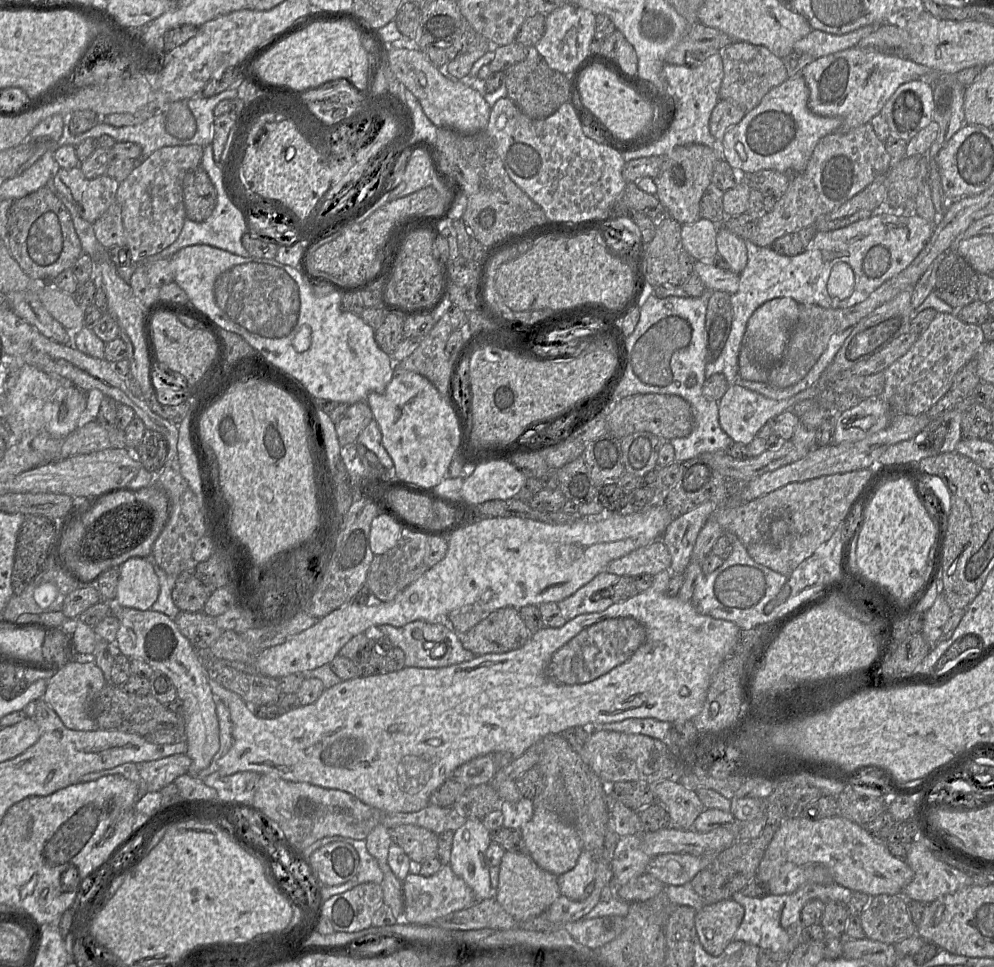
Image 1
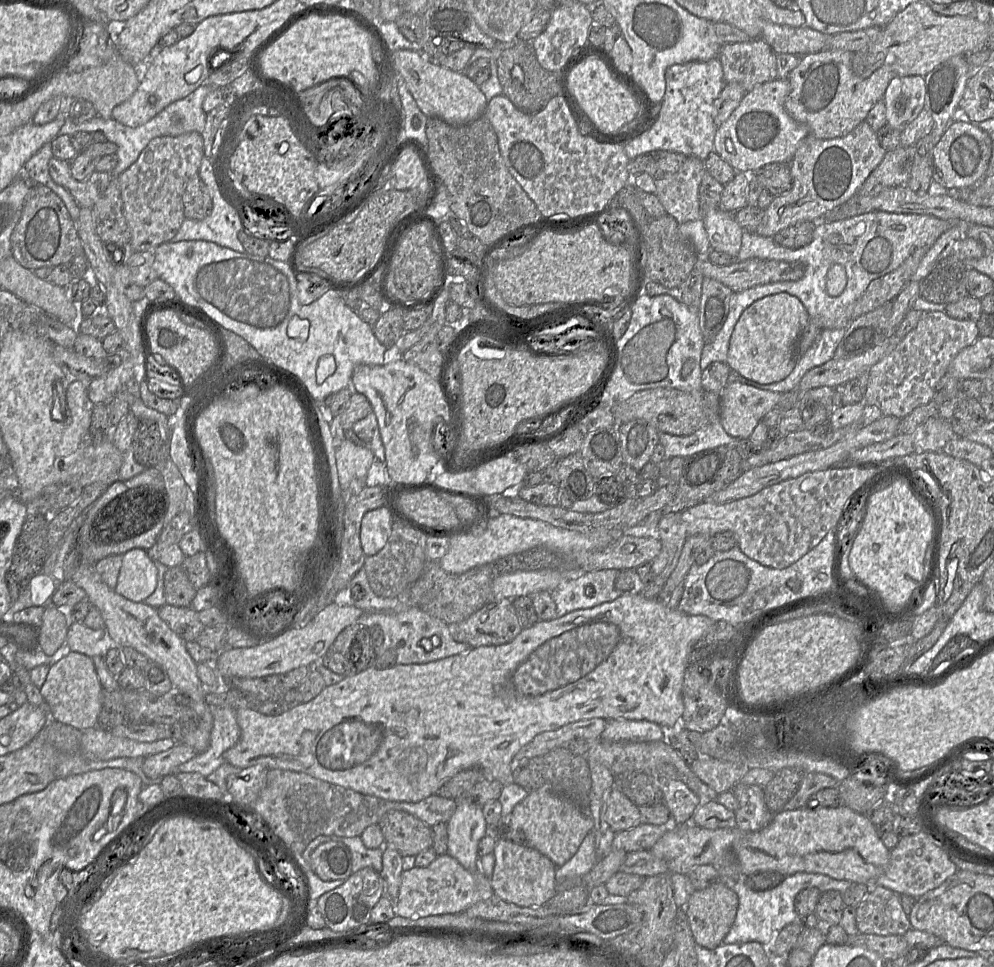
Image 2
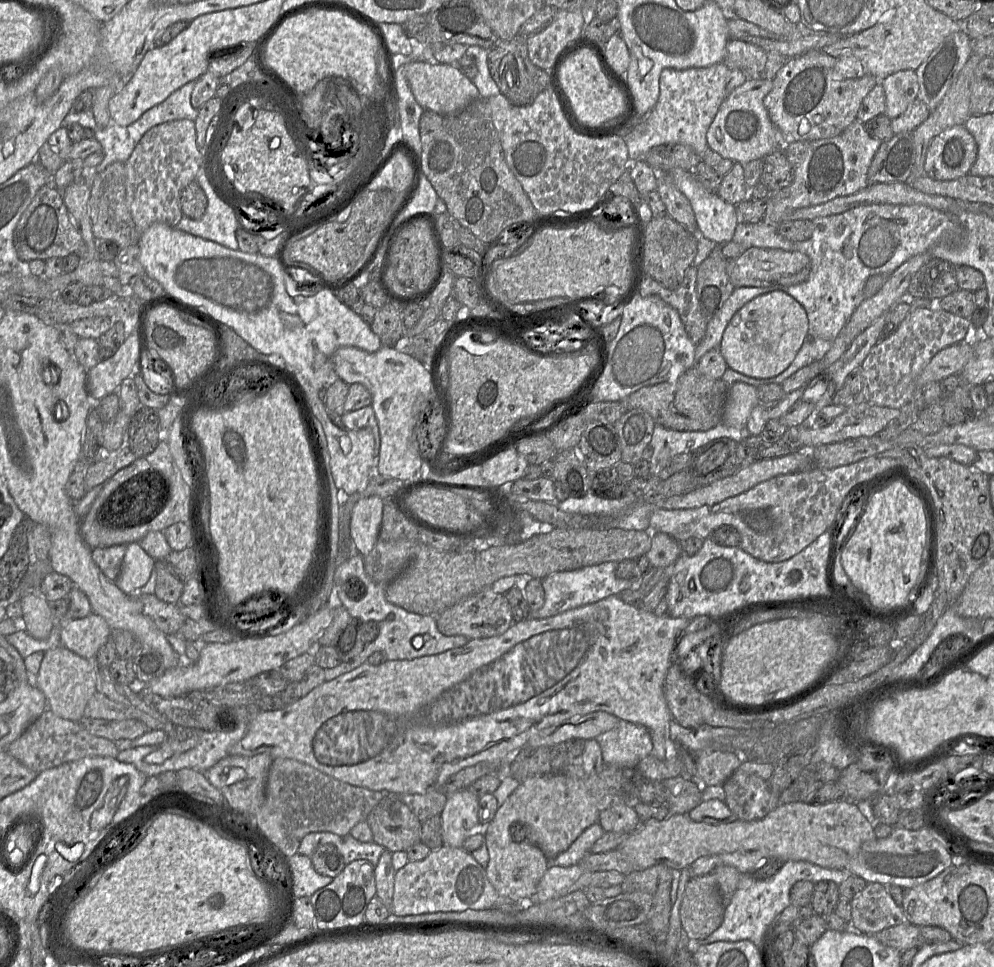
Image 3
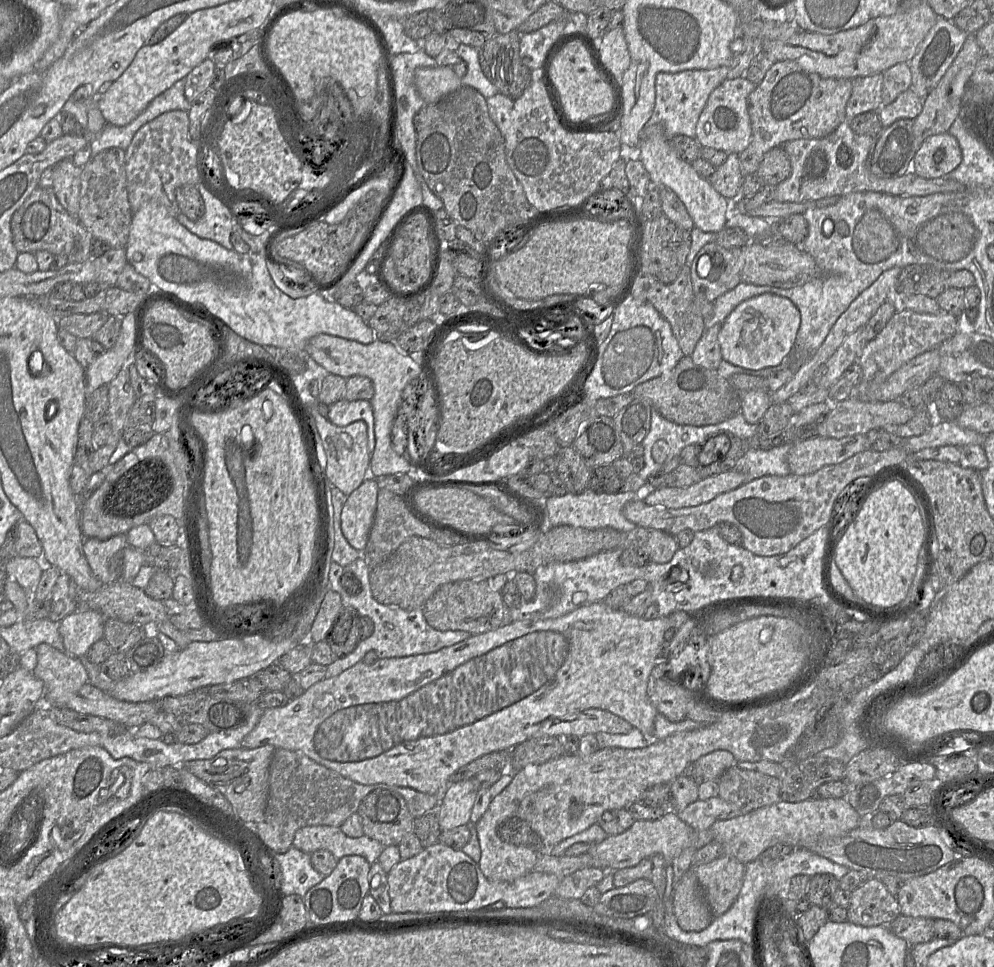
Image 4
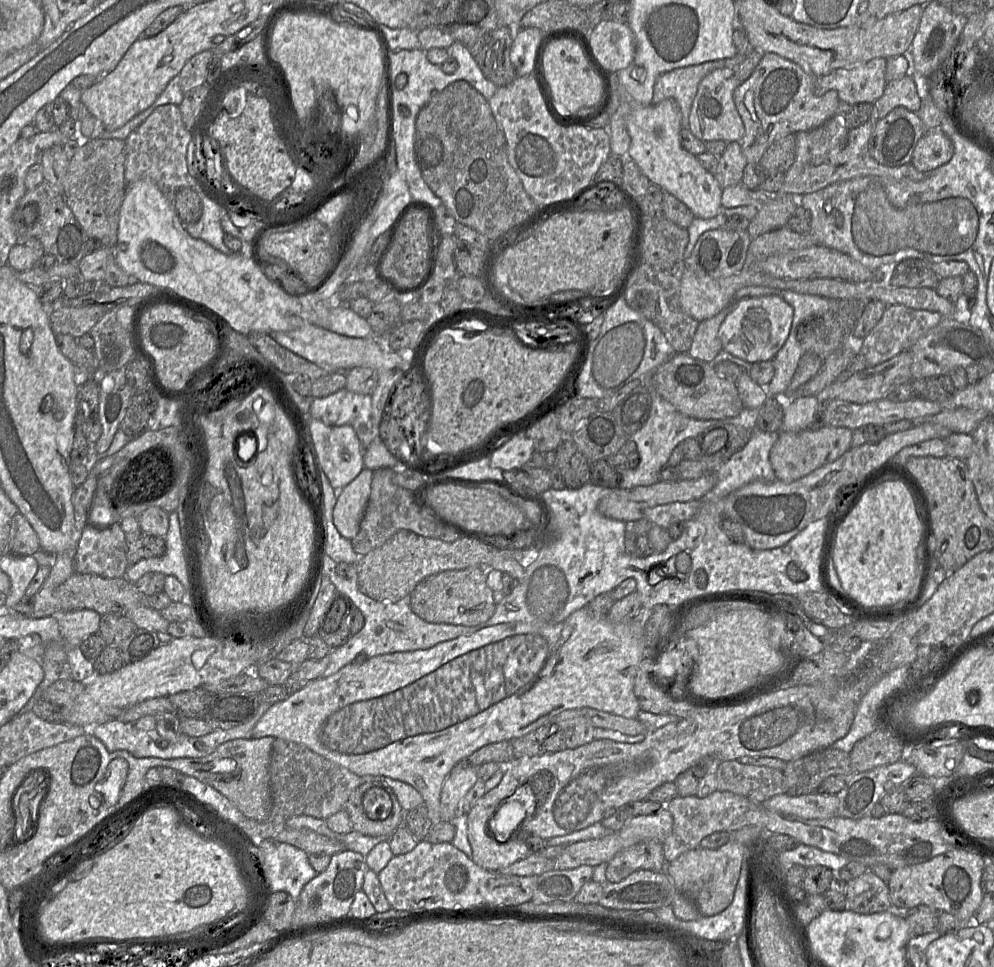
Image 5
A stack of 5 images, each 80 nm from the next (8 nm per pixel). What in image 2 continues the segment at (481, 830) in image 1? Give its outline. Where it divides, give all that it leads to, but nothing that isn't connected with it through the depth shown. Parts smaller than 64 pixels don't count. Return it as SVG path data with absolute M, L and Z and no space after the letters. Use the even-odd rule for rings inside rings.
M458 800L457 807L446 823L447 853L470 872L478 871L479 842L490 829L479 805Z

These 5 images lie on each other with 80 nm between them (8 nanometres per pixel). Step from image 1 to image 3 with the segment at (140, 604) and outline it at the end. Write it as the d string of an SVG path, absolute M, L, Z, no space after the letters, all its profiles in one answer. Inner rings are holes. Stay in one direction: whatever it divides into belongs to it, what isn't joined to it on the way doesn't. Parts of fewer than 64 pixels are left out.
M138 542L126 545L120 573L115 580L117 587L126 595L136 597L148 582L156 561Z

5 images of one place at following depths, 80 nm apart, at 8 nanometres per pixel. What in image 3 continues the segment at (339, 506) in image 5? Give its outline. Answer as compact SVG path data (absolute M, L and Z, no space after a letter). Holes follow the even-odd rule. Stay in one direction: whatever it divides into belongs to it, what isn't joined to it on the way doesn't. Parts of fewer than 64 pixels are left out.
M372 495L359 499L352 509L350 536L362 556L366 556L378 540L384 501Z

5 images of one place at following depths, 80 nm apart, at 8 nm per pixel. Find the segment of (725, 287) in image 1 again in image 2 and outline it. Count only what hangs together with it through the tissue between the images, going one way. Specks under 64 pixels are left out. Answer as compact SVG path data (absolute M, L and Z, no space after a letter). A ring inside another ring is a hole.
M708 254L698 255L694 268L704 277L715 279L729 287L734 293L762 284L797 281L805 274L805 268L800 264L758 258L718 266L708 260Z

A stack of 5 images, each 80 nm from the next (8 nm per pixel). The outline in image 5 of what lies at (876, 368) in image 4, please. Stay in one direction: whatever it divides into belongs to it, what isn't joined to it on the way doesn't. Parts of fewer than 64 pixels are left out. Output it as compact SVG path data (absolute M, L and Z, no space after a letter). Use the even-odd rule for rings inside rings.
M889 305L883 317L873 330L864 338L862 353L867 367L874 367L909 349L930 329L942 320L943 316L937 312L913 309L904 305Z

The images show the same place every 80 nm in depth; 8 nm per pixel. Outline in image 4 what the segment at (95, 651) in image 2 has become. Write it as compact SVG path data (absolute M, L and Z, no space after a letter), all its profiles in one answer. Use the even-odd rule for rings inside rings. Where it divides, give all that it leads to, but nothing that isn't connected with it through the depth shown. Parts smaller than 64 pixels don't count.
M78 608L60 621L59 632L65 652L85 657L89 648L104 638L105 616L96 610Z

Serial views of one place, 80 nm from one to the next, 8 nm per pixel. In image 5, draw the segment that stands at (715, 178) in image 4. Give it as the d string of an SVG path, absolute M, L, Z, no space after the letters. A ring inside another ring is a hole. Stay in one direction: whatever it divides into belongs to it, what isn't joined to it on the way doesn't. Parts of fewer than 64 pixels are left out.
M729 142L723 155L719 158L715 178L724 189L742 183L747 160L743 154L741 142Z

